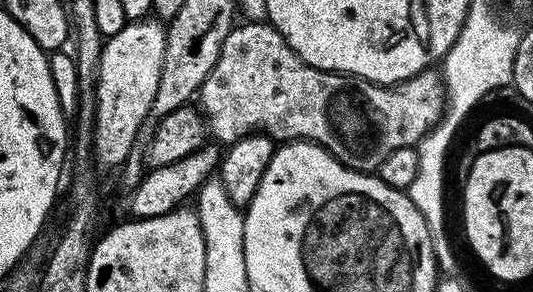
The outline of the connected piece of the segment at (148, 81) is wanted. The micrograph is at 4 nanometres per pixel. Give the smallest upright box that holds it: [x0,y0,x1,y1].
[93,16,166,167]

